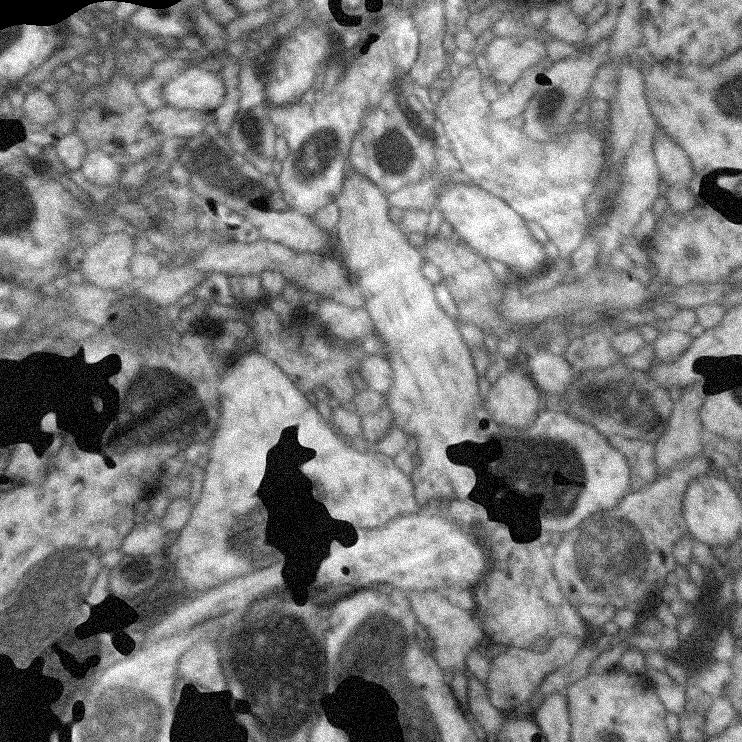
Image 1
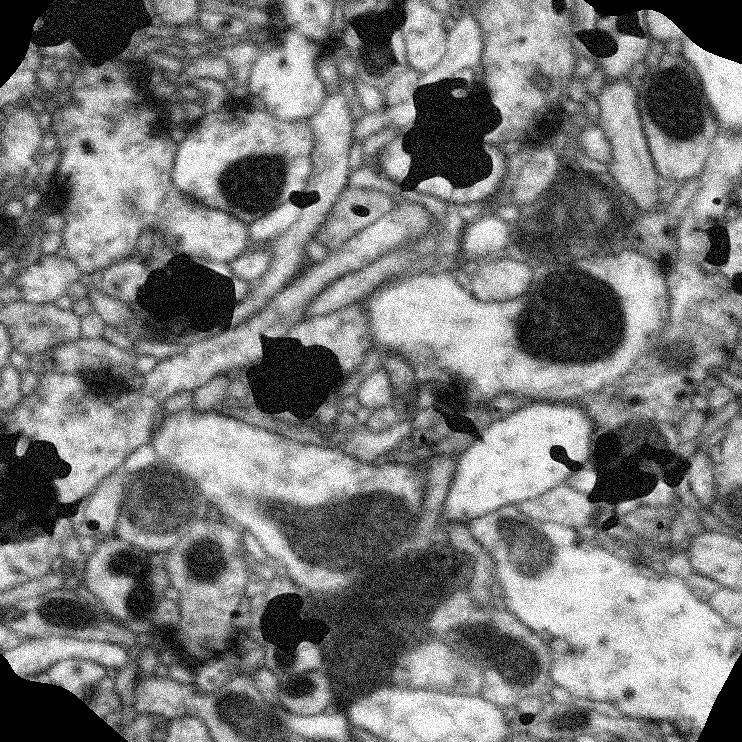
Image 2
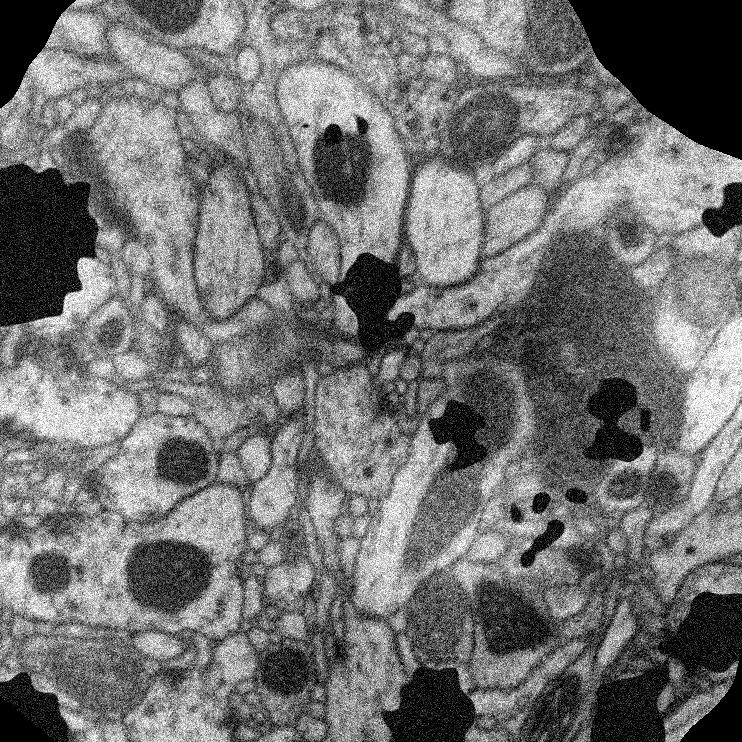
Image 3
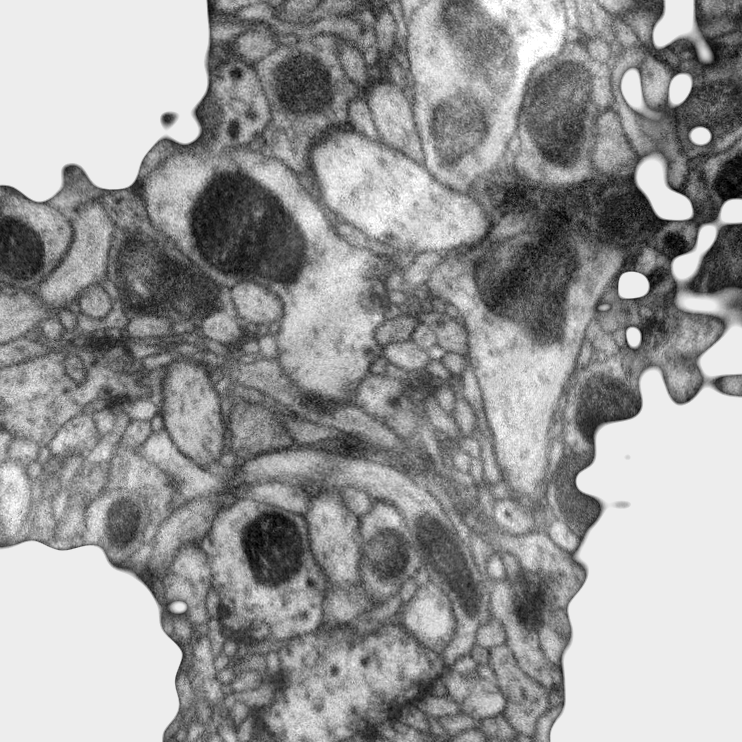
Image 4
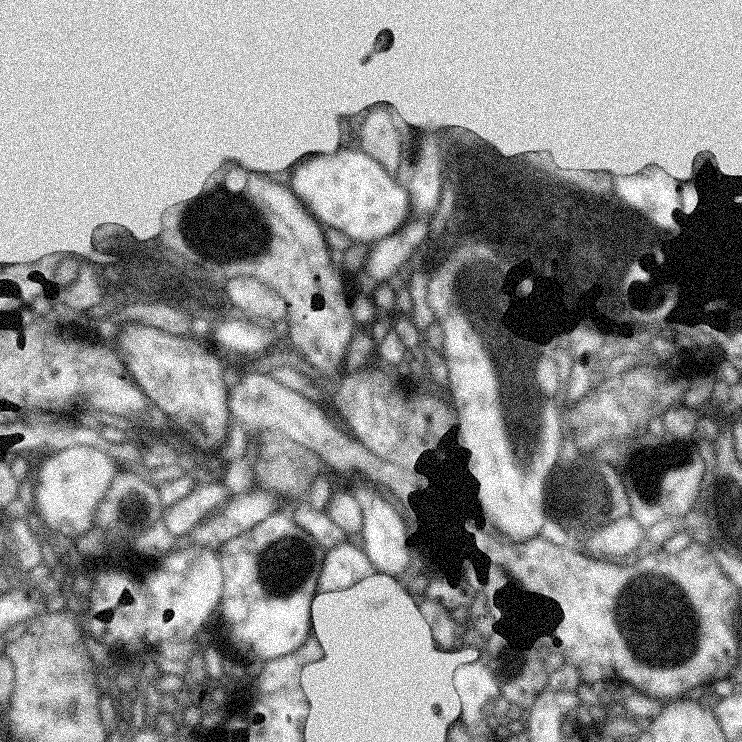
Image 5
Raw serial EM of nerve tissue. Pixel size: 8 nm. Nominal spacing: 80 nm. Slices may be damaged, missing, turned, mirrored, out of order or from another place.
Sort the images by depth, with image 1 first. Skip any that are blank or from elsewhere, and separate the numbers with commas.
1, 4, 2, 5, 3

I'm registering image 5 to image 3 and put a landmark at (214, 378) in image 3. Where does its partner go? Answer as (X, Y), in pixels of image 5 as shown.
(255, 471)

